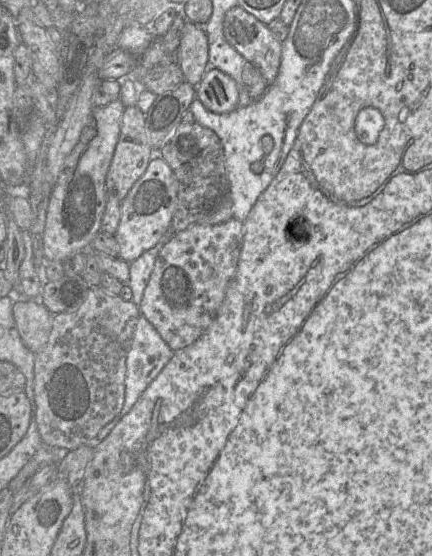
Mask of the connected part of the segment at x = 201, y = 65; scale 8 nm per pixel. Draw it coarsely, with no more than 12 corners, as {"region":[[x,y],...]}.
{"region":[[186,16],[175,62],[199,85],[210,67],[207,33]]}

